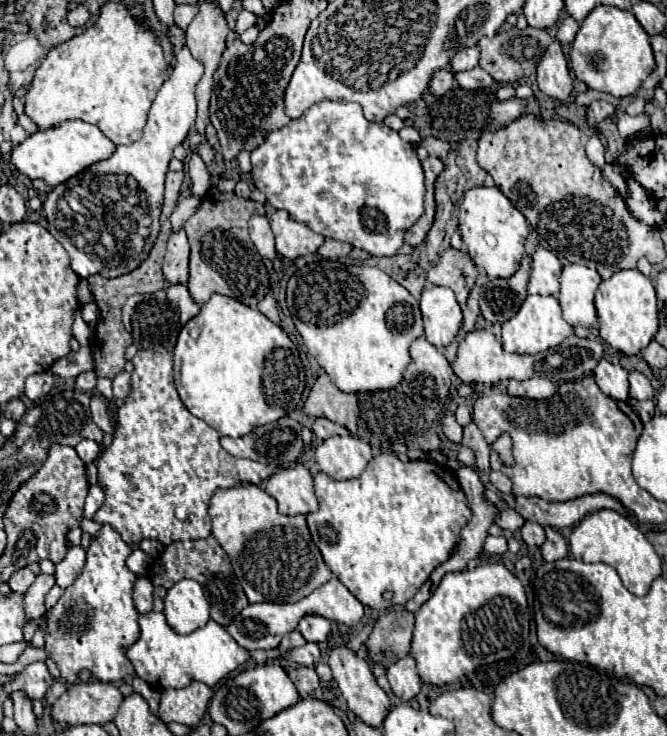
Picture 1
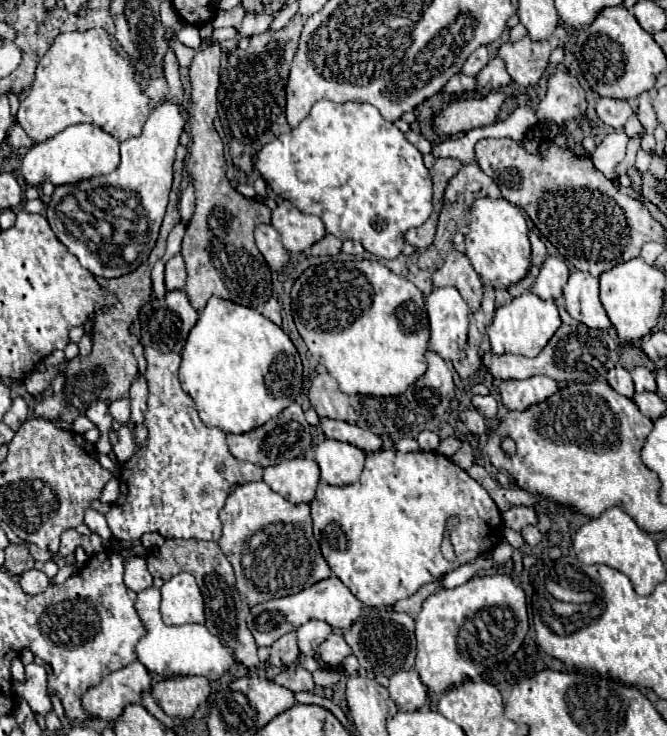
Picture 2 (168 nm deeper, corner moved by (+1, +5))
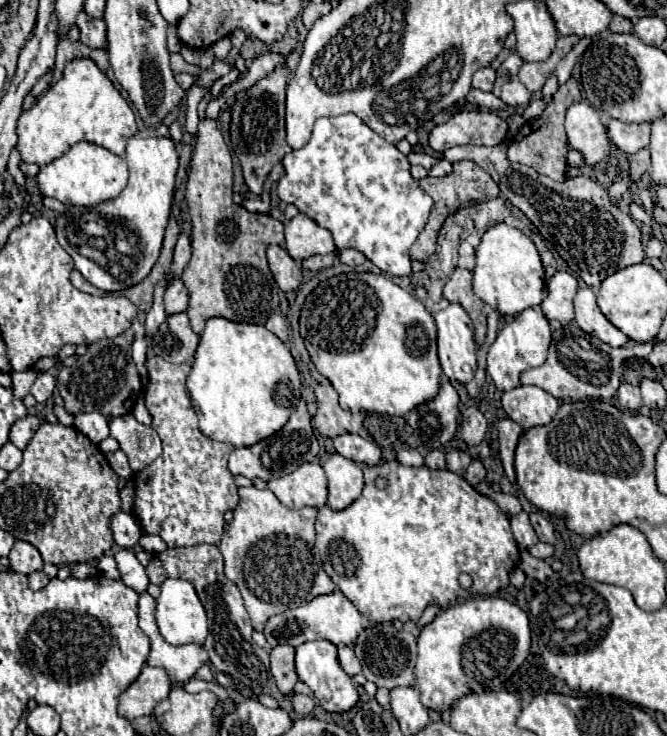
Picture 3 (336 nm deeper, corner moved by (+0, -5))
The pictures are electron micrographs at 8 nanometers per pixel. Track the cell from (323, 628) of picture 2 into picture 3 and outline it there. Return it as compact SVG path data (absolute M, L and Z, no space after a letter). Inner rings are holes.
M311 641L297 647L295 671L299 681L303 681L319 701L319 705L329 713L345 713L359 701L359 691L353 685L353 679L343 671L337 659L337 647L329 641Z

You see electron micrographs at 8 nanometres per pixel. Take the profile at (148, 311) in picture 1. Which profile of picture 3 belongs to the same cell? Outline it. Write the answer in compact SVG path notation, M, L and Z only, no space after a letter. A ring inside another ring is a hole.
M175 313L169 315L159 327L155 337L151 339L151 349L155 351L155 355L171 363L191 363L197 351L197 343L199 335L193 333L187 313Z

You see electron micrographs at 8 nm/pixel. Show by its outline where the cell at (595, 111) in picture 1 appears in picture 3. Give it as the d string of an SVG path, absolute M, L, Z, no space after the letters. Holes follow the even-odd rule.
M609 119L607 129L611 141L625 153L637 153L649 147L649 135L651 135L649 123L623 123L617 119Z

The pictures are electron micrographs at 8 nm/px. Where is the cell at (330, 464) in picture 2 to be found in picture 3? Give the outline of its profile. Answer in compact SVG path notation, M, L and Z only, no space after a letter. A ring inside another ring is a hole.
M333 453L323 463L325 475L329 479L329 501L327 505L333 511L343 511L349 507L363 489L363 471L339 453Z

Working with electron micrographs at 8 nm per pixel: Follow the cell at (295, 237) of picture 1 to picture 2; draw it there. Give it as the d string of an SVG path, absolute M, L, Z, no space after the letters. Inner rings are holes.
M280 201L276 205L276 209L272 211L272 227L280 233L282 237L282 245L290 251L290 253L302 253L308 247L312 247L316 241L320 241L324 237L324 223L314 217L314 215L304 215L300 213L292 203L288 201Z

